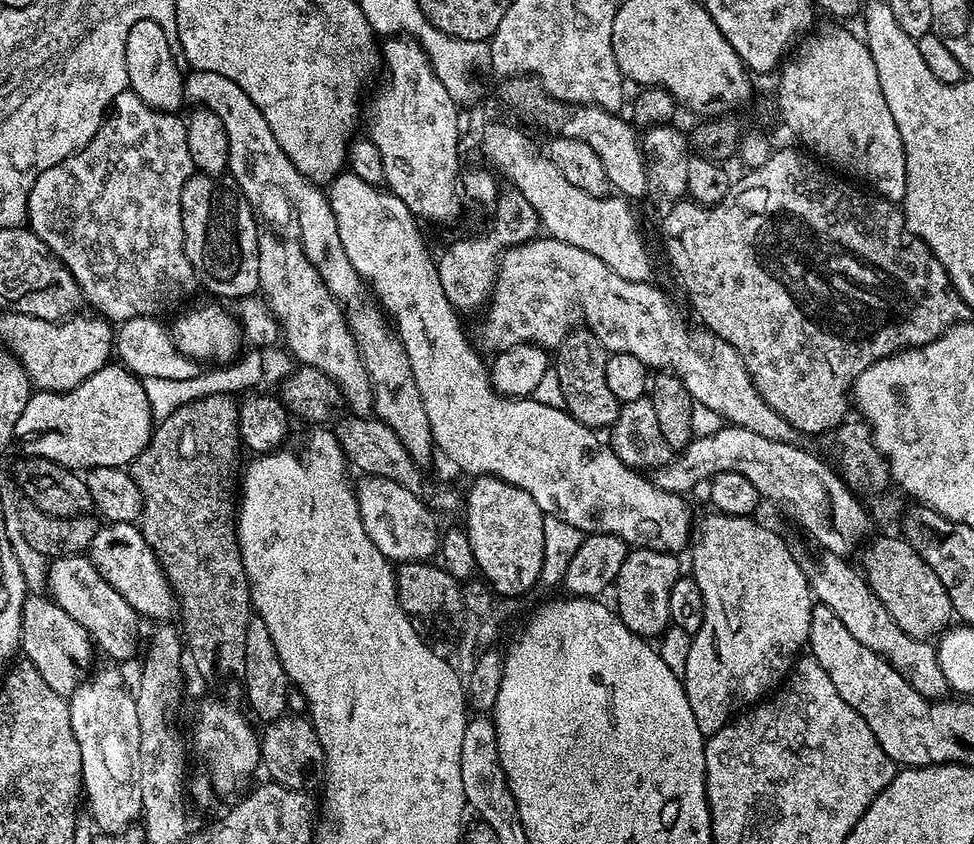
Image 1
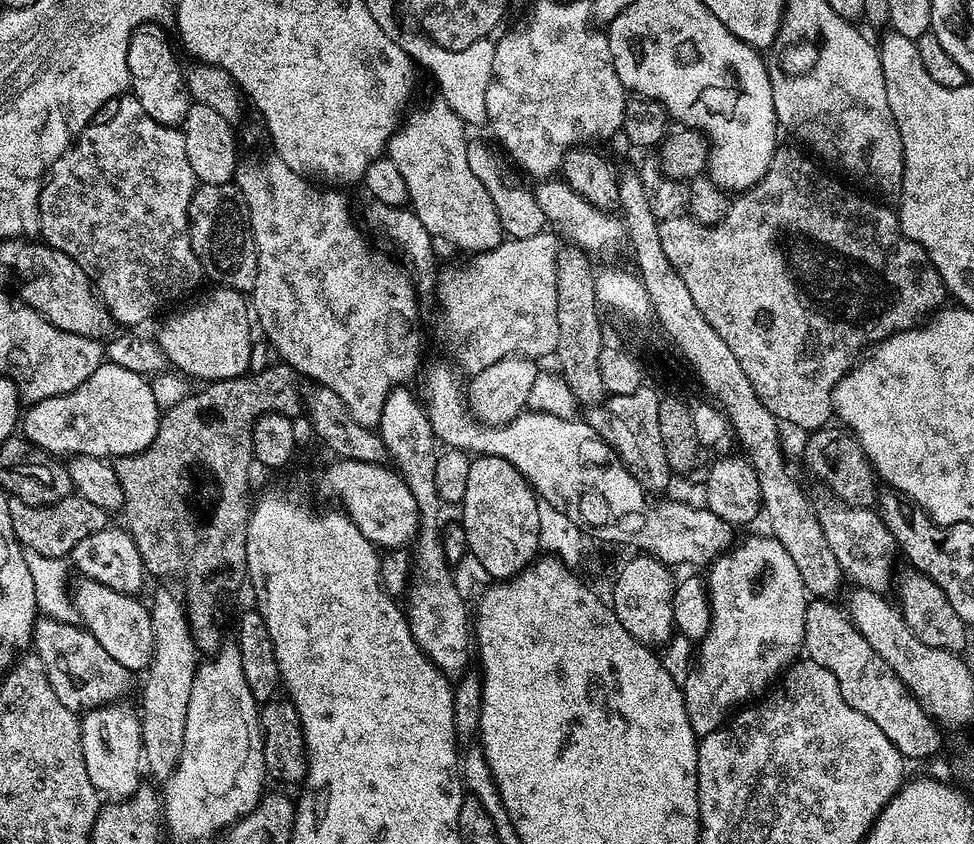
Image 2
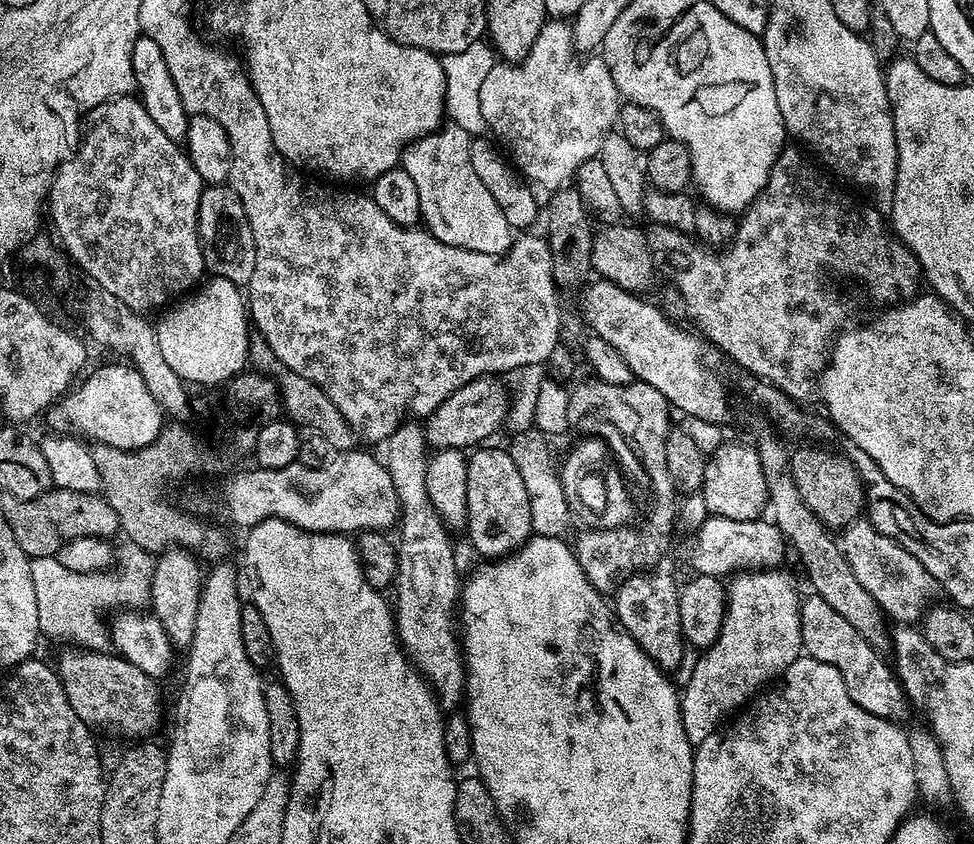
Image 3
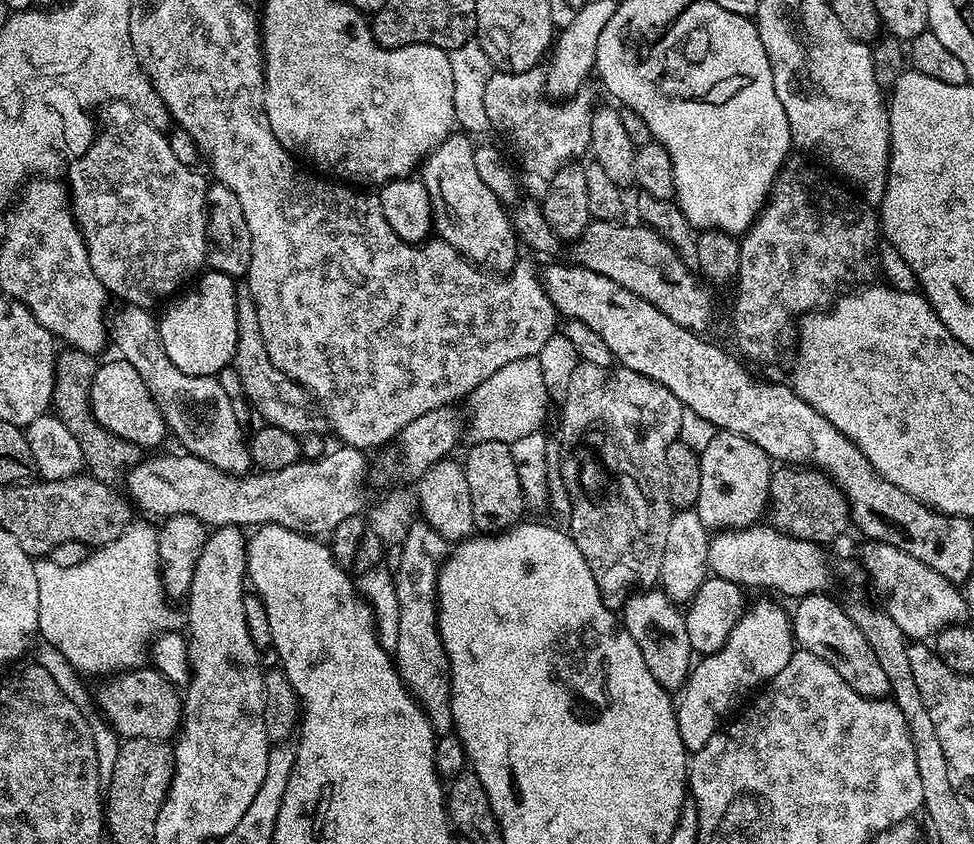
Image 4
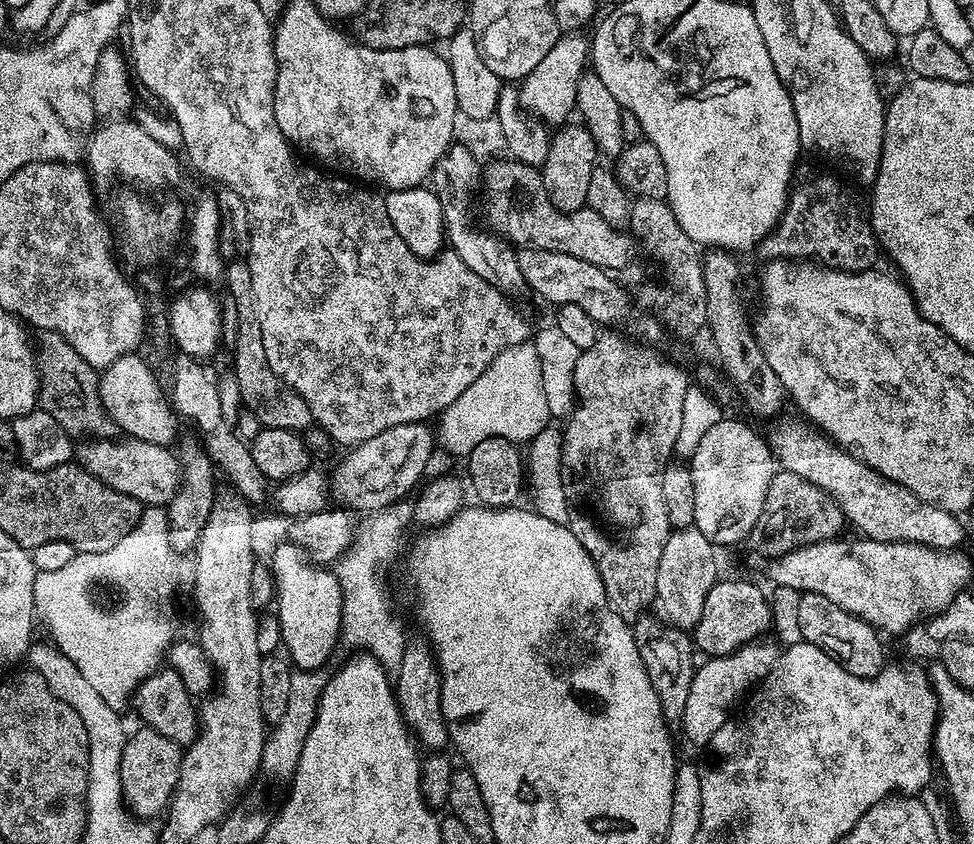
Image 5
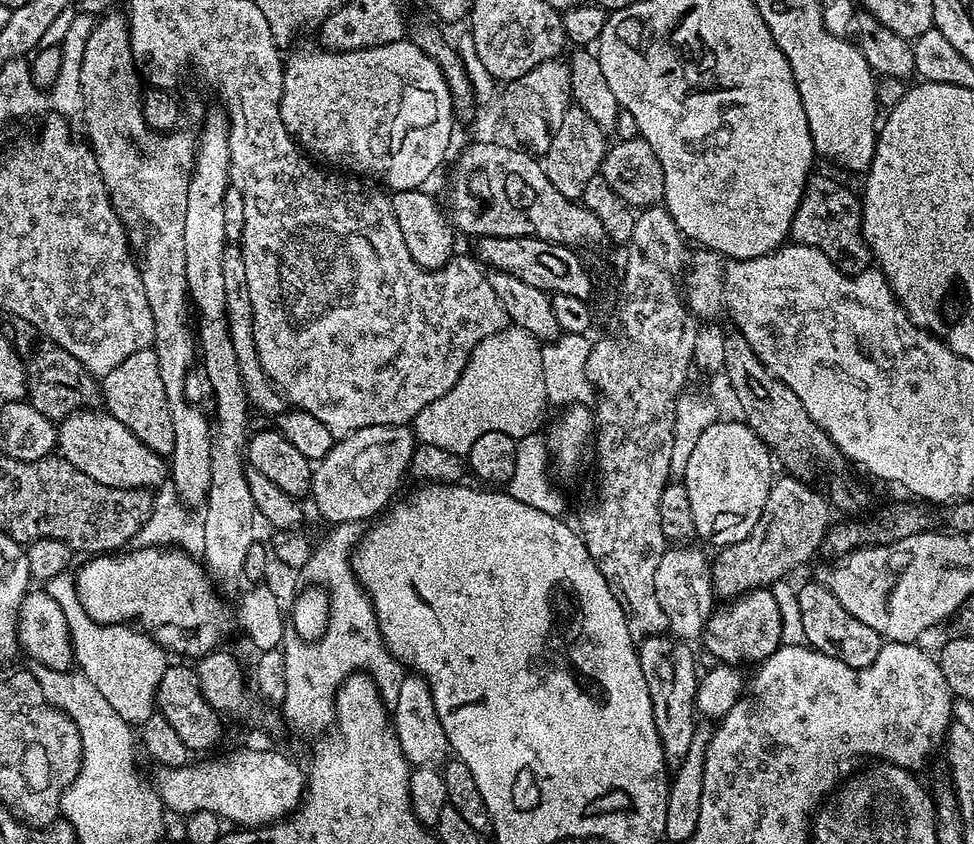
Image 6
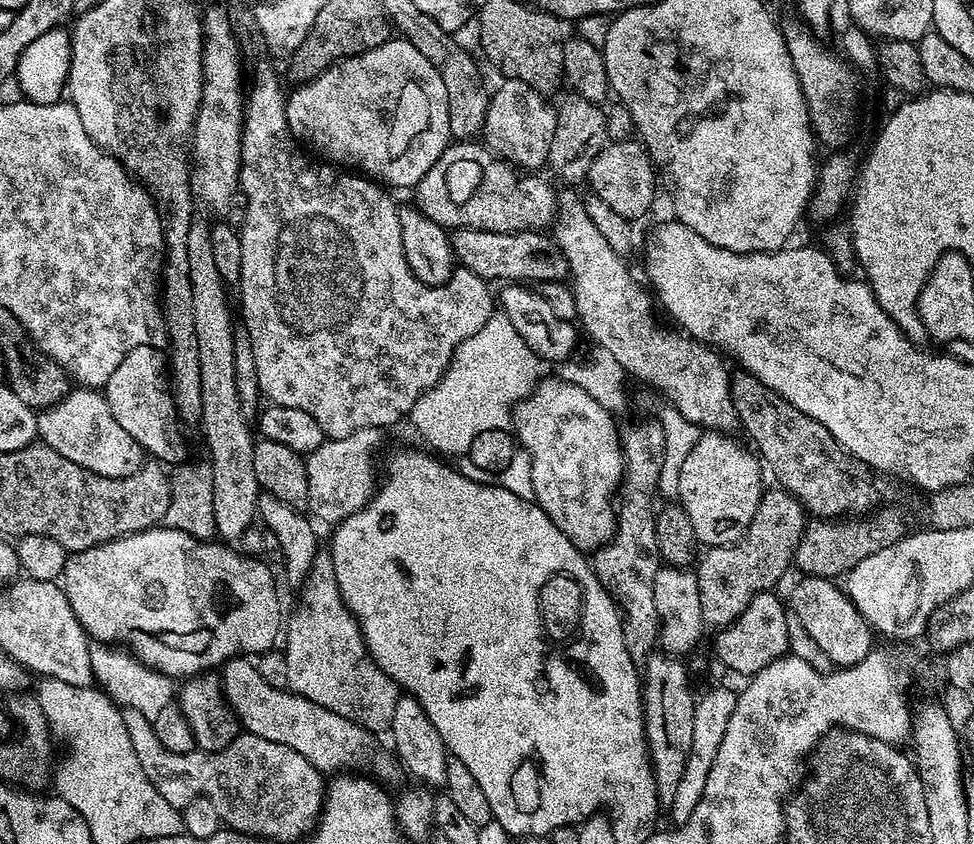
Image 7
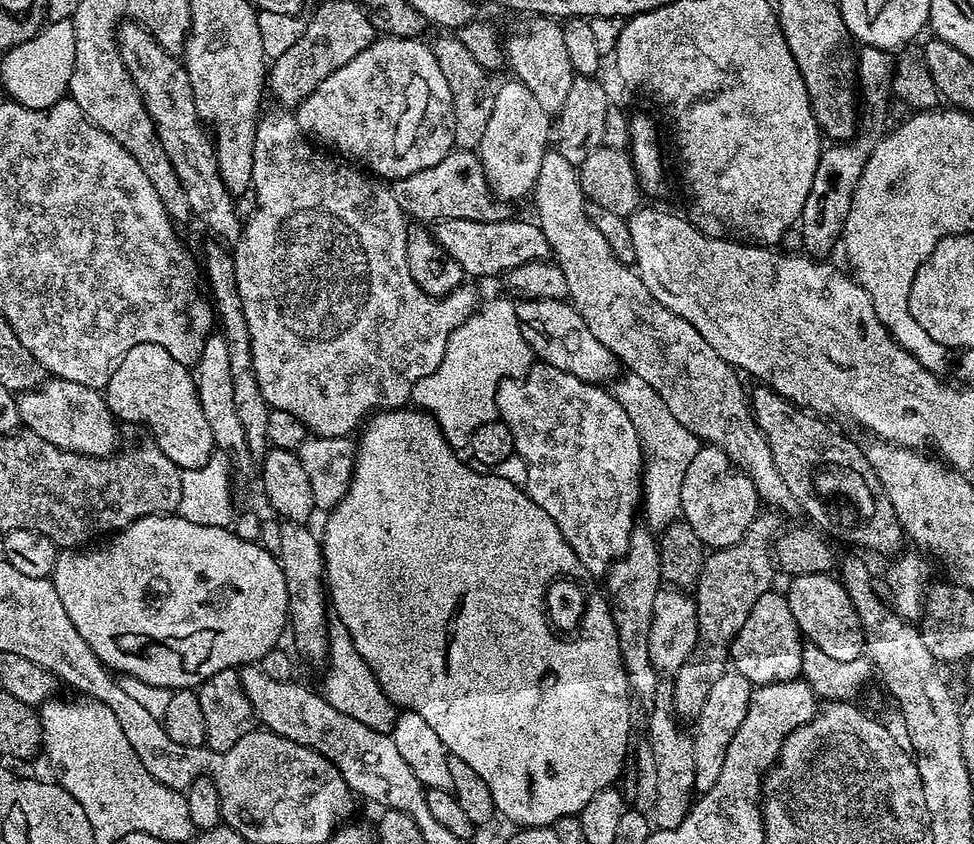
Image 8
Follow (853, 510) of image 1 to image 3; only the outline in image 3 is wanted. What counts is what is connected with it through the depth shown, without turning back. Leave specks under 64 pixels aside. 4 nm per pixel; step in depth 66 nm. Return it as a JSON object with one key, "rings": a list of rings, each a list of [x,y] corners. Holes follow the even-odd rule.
{"rings":[[[861,518],[849,524],[839,533],[838,541],[858,582],[874,598],[889,621],[900,626],[915,625],[937,599],[938,585],[926,566],[922,566],[914,554],[898,546],[894,538],[886,538],[886,534],[874,530],[868,519]]]}

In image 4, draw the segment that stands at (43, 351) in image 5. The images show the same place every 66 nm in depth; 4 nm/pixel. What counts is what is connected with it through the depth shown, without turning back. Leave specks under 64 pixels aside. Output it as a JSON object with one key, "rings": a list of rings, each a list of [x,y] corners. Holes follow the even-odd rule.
{"rings":[[[65,347],[56,357],[56,381],[52,391],[52,408],[54,415],[78,438],[78,446],[82,446],[82,454],[87,471],[95,480],[103,484],[115,485],[116,479],[123,477],[127,469],[142,459],[141,449],[128,440],[118,438],[107,432],[92,413],[92,387],[98,367],[93,353],[83,352],[77,348]]]}

